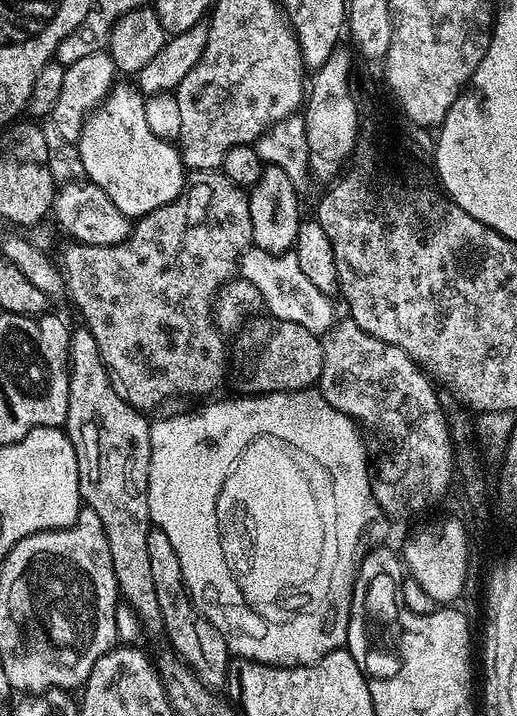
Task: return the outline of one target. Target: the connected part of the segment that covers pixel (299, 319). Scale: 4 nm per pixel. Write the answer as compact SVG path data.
M255 246L251 247L240 257L238 272L241 279L253 282L257 287L269 315L282 318L283 321L295 322L319 336L325 335L336 322L333 299L322 294L322 290L306 277L298 265L295 251L270 253Z

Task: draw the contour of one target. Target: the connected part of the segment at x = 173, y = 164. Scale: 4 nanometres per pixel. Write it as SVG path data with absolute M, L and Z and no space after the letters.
M117 83L106 99L84 121L84 128L78 133L78 147L85 177L97 184L110 198L110 202L114 202L114 206L122 210L124 216L139 218L180 197L186 187L186 169L177 145L167 144L148 125L148 116L144 113L145 97L131 83L128 84Z

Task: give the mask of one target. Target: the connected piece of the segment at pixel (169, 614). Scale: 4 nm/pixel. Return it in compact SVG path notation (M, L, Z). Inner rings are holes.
M154 528L147 536L150 571L153 574L154 594L158 597L160 607L159 623L164 624L164 632L172 643L172 648L181 656L189 672L195 674L211 690L223 689L228 682L228 666L230 653L222 634L196 608L188 588L182 578L182 566L178 562L178 554L166 534Z

